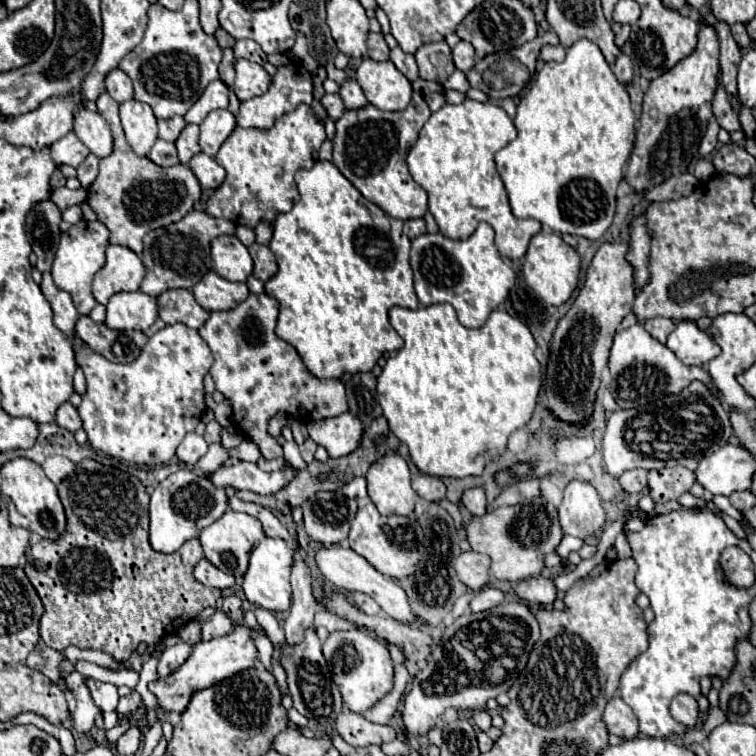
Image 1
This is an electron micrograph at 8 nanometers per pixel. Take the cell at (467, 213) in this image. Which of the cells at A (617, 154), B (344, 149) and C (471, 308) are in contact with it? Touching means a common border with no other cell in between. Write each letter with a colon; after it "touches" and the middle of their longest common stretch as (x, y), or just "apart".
A: touches (504, 185)
B: touches (410, 171)
C: touches (473, 232)

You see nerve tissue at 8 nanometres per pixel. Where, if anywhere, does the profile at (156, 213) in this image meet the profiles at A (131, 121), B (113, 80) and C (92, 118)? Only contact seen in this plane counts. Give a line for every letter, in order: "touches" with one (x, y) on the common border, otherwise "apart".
A: touches (126, 137)
B: touches (112, 98)
C: touches (110, 132)

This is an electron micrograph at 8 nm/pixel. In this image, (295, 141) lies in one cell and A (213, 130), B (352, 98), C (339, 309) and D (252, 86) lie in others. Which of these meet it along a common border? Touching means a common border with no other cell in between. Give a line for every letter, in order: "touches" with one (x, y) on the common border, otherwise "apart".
A: touches (224, 141)
B: apart
C: touches (296, 188)
D: apart

